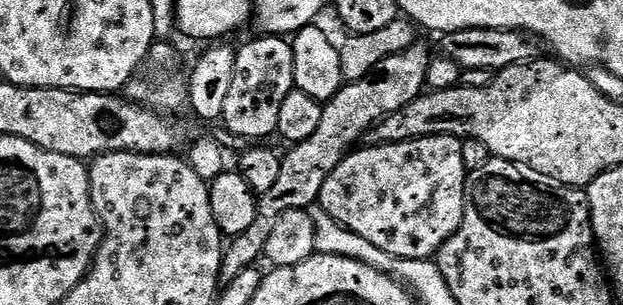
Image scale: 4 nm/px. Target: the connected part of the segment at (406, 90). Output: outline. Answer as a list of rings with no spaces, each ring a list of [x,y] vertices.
[[[418,43],[407,51],[391,55],[369,76],[361,81],[342,84],[341,90],[330,101],[324,102],[323,119],[319,119],[319,128],[311,134],[311,139],[296,142],[290,148],[293,150],[282,156],[279,180],[275,187],[260,194],[255,223],[251,223],[251,227],[247,227],[243,235],[228,242],[221,258],[221,267],[226,278],[237,277],[245,269],[256,266],[257,260],[262,260],[271,227],[275,227],[282,215],[287,215],[287,211],[309,209],[320,202],[327,175],[331,175],[331,171],[339,167],[341,160],[360,142],[357,141],[360,137],[364,138],[384,117],[399,111],[399,107],[407,107],[407,103],[426,92],[425,80],[431,53],[423,45]]]

